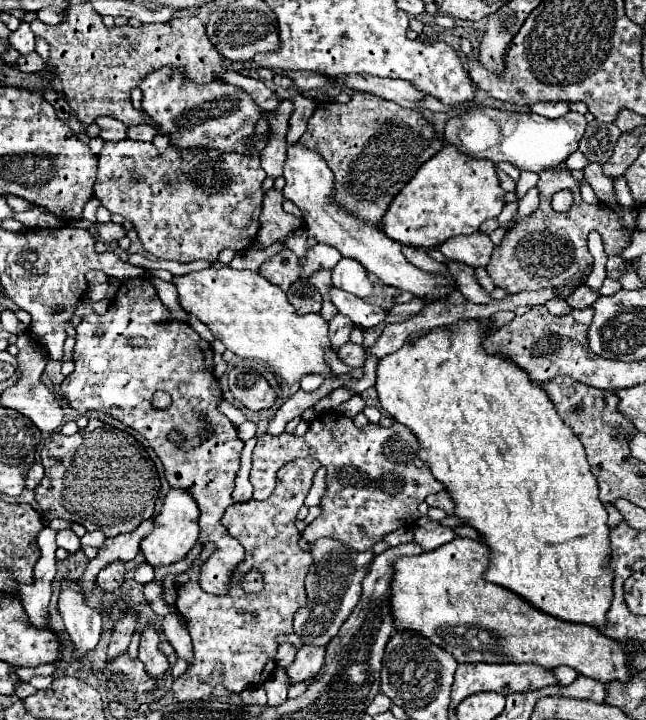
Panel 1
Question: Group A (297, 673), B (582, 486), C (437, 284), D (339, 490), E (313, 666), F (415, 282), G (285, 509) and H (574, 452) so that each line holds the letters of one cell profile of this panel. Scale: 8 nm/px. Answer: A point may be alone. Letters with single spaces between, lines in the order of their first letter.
A E
B H
C F
D
G

